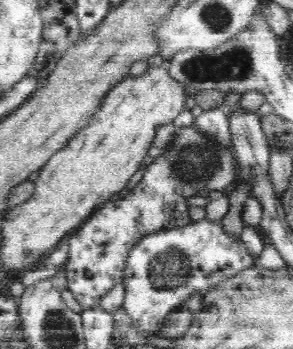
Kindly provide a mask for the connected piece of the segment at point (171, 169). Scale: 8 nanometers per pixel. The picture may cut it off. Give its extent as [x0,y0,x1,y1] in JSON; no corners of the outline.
[65,124,238,310]

